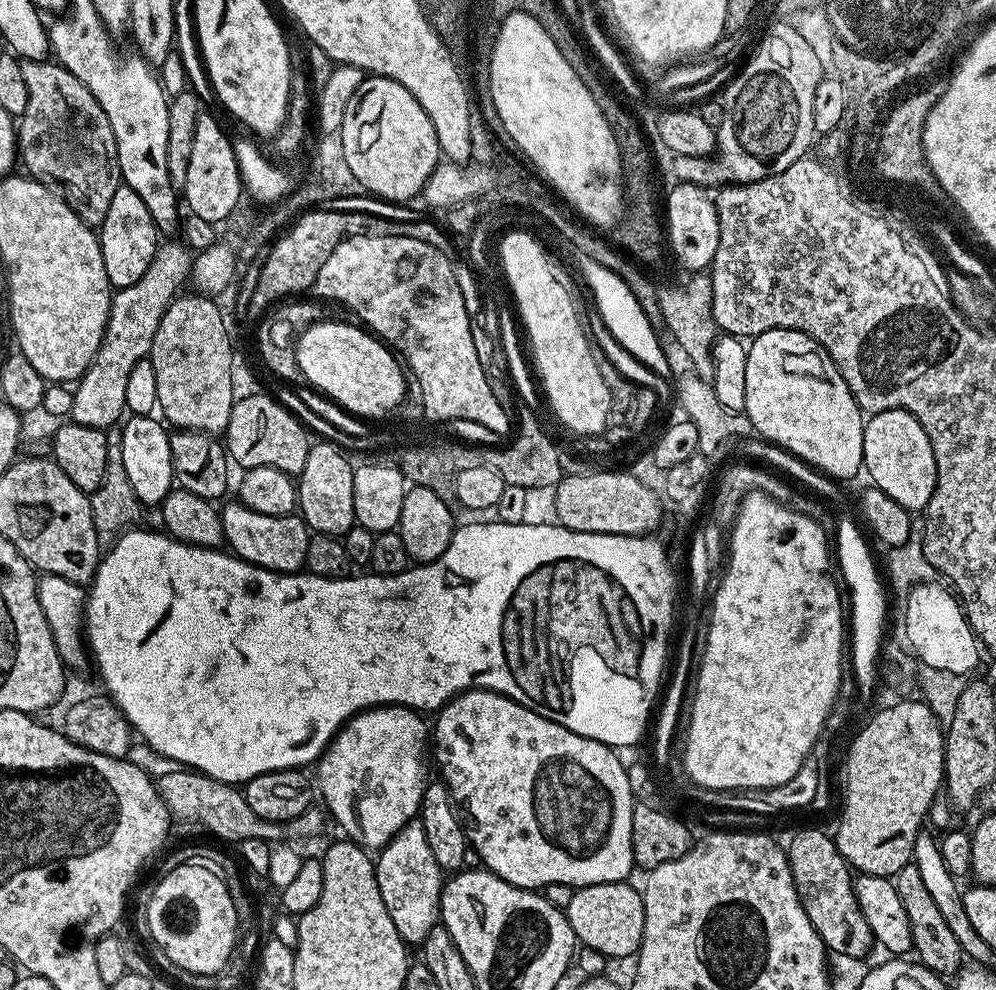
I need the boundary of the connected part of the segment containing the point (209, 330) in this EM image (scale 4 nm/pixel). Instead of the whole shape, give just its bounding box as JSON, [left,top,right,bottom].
[150,294,234,434]

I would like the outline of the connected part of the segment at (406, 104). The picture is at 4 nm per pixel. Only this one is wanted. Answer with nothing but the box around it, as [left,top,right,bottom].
[340,75,441,200]

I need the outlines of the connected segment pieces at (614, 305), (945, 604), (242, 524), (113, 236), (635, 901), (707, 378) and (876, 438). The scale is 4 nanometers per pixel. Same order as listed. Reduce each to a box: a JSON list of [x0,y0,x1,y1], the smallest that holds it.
[[578,256,672,381],[904,581,980,676],[220,503,310,572],[98,183,158,290],[566,883,644,958],[658,270,718,384],[863,408,936,514]]

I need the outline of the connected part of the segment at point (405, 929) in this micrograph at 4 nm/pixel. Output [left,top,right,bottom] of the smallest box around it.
[374,822,442,945]

